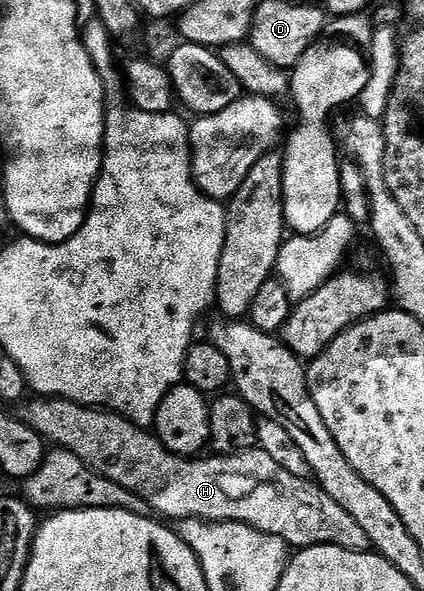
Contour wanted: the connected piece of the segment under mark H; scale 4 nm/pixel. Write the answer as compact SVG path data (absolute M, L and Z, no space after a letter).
M27 399L21 405L22 412L20 411L21 420L29 428L35 428L43 440L80 457L95 472L139 496L151 513L159 512L154 514L159 517L167 516L162 517L167 521L209 520L212 524L223 524L231 520L237 524L252 526L266 536L278 536L294 550L310 548L314 544L331 544L353 552L364 552L370 548L368 534L360 530L359 524L352 519L352 514L348 514L348 510L343 510L336 502L332 502L332 498L328 498L328 494L313 479L292 478L292 474L288 474L288 470L279 466L269 454L264 454L262 448L255 446L247 452L238 452L235 456L210 454L207 460L178 456L164 447L153 431L133 424L128 417L117 412L100 407L86 407L67 399L33 399Z

